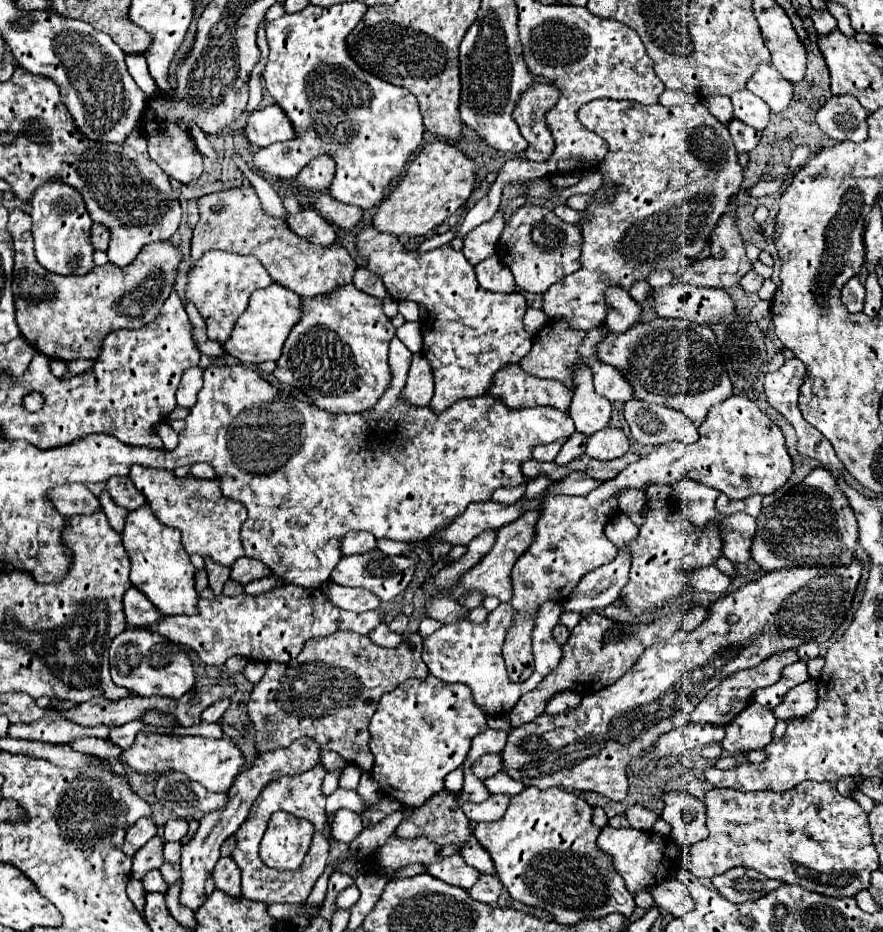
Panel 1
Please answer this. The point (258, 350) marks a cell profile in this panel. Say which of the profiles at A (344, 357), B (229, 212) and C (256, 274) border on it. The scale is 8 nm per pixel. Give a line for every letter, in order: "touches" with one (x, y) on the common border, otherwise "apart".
A: touches (291, 329)
B: touches (287, 288)
C: touches (244, 310)

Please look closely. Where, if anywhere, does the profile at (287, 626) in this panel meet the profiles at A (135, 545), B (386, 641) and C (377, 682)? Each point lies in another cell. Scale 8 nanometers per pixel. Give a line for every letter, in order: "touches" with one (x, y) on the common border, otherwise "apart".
A: touches (184, 614)
B: touches (374, 627)
C: touches (314, 638)

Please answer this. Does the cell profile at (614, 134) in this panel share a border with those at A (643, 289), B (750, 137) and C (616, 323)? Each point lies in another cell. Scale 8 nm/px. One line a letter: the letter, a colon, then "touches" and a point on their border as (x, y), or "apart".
A: touches (635, 281)
B: touches (732, 139)
C: touches (605, 298)

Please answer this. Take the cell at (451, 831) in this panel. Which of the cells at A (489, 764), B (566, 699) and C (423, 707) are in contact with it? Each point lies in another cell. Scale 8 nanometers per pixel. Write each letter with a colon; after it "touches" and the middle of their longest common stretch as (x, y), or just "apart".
A: apart
B: apart
C: touches (428, 799)

